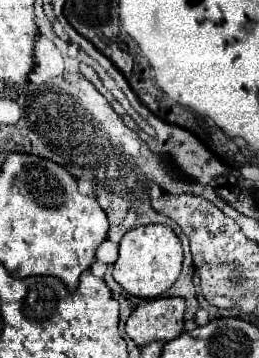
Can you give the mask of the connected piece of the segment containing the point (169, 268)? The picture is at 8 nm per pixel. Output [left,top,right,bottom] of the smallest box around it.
[113,225,183,299]

